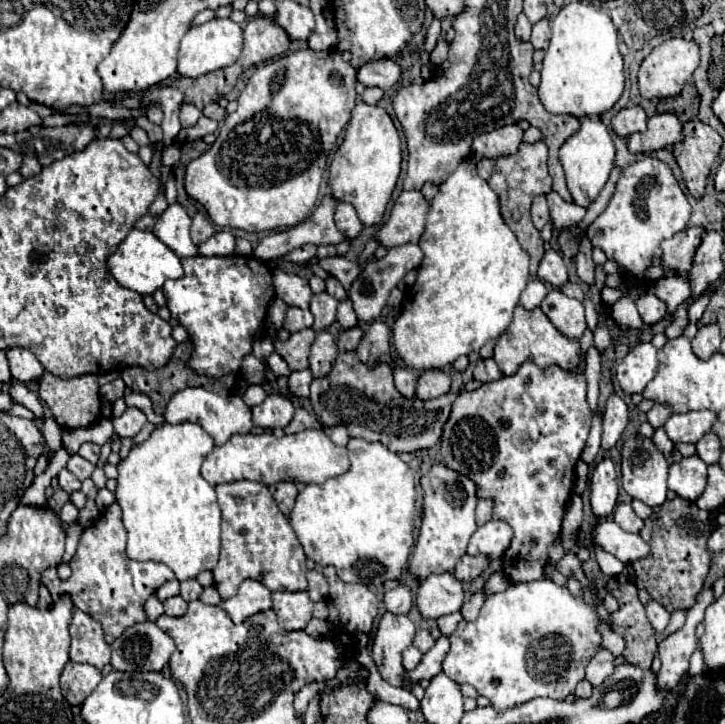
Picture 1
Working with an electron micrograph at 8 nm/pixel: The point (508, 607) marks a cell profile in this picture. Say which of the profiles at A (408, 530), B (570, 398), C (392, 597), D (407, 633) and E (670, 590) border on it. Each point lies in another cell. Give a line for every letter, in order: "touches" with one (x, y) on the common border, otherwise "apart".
A: apart
B: touches (528, 581)
C: apart
D: apart
E: apart

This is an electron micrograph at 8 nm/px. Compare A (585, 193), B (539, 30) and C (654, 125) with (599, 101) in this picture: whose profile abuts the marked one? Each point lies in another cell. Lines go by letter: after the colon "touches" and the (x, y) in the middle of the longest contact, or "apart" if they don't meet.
A: touches (590, 116)
B: touches (550, 34)
C: apart

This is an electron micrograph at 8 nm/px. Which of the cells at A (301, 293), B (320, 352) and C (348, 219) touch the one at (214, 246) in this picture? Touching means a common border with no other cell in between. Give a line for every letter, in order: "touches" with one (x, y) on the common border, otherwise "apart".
A: apart
B: apart
C: apart

